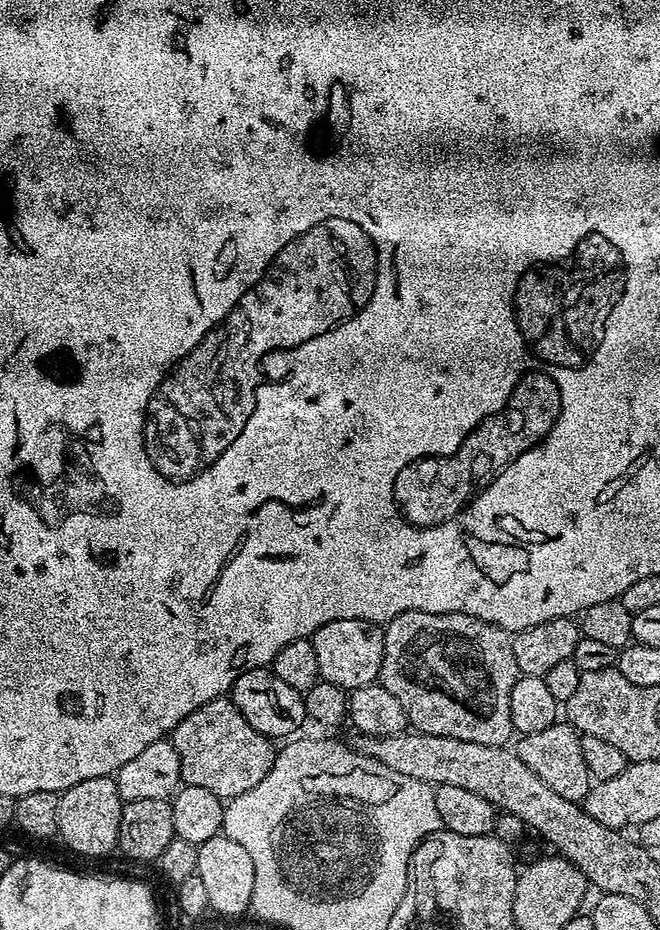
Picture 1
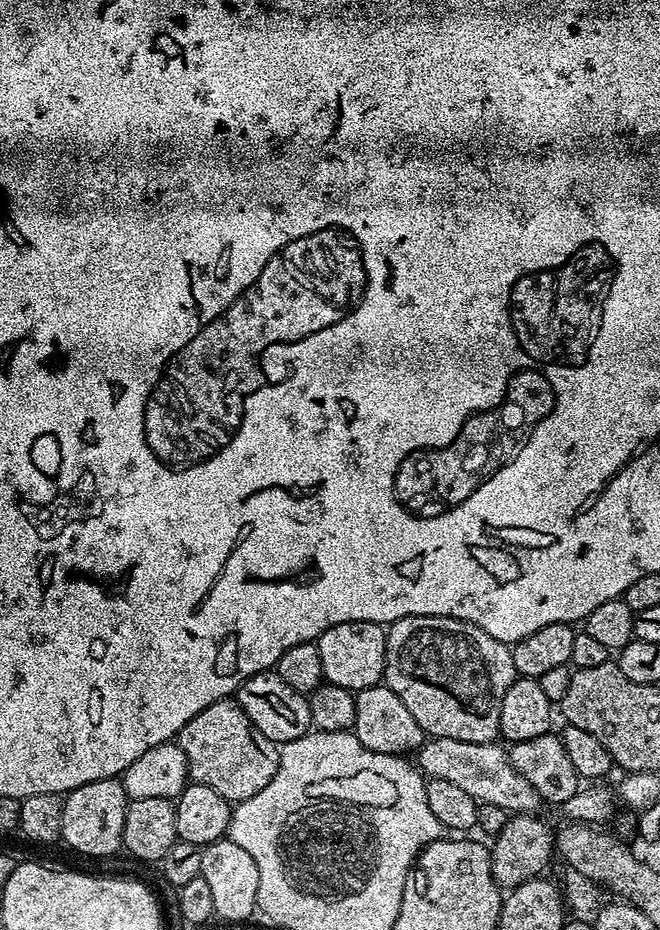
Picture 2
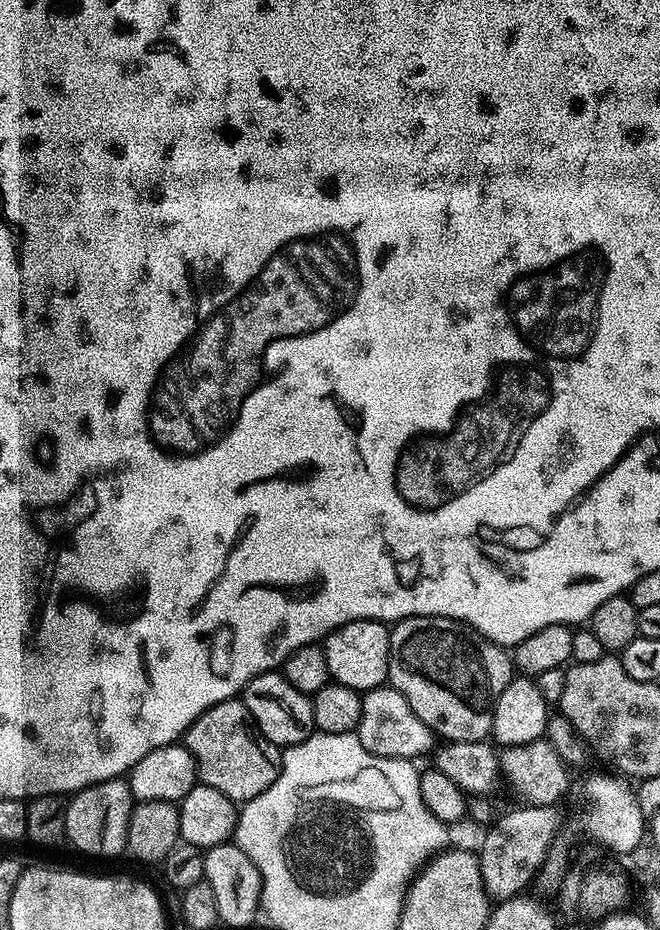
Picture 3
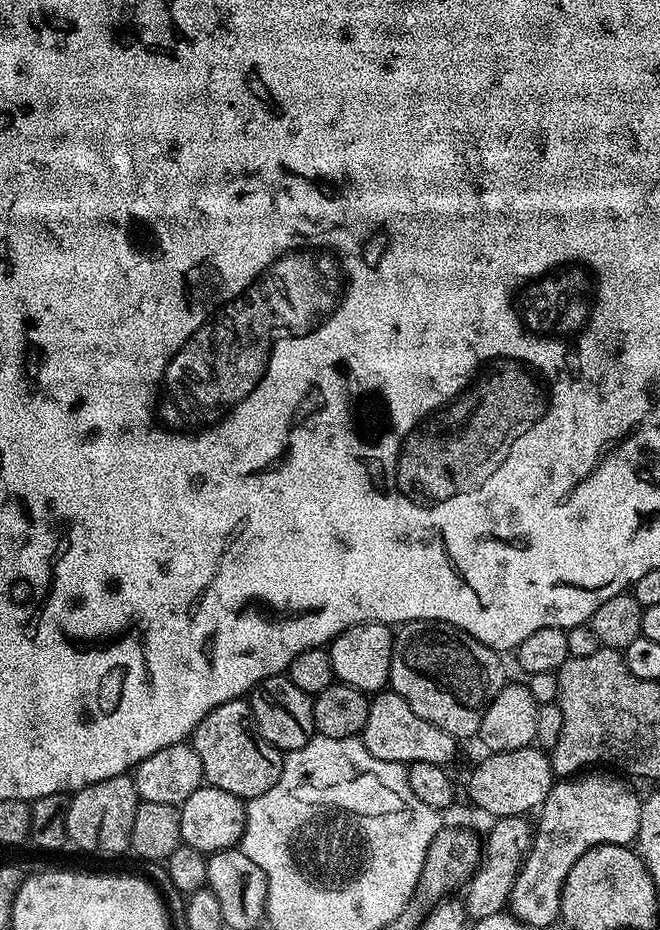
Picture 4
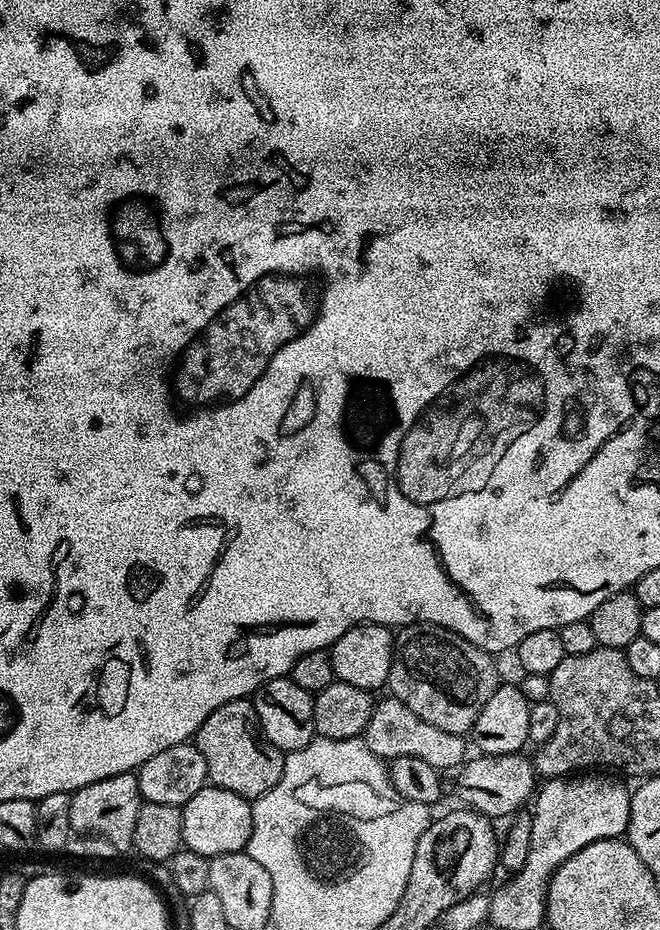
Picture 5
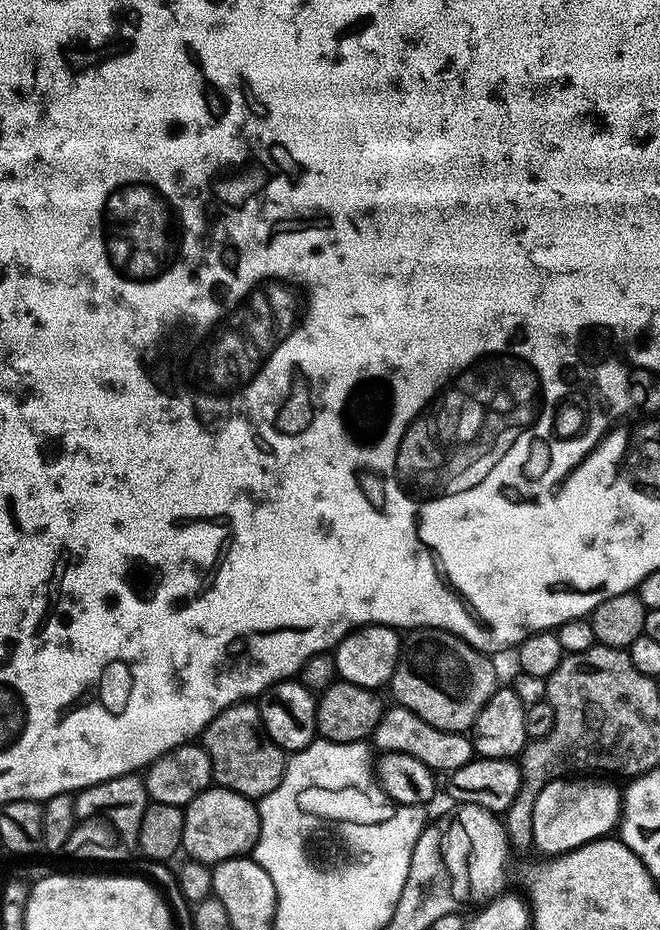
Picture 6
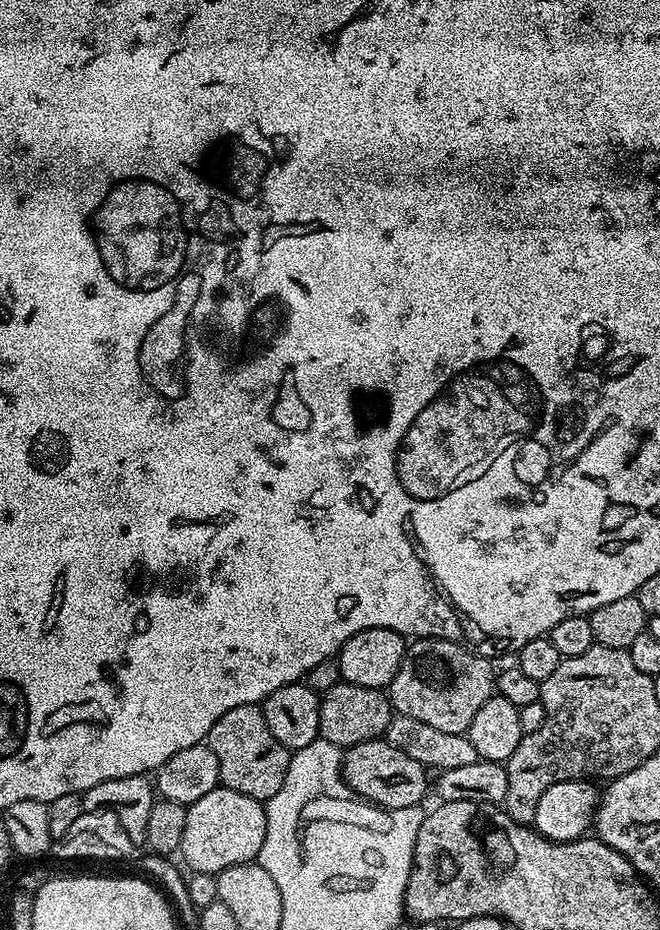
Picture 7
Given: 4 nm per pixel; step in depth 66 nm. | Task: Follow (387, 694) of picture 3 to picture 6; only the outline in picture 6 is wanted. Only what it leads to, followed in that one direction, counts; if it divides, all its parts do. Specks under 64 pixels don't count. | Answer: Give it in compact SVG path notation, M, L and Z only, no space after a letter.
M399 706L385 707L378 726L372 731L370 740L380 747L381 753L410 754L410 758L418 758L418 762L422 762L436 774L441 774L440 772L451 774L474 759L471 739L465 733L438 730L438 726L430 726L430 722L422 722L418 714Z

